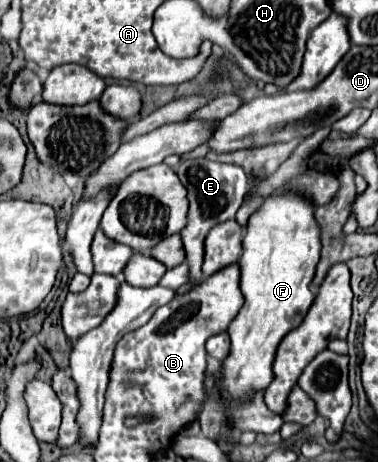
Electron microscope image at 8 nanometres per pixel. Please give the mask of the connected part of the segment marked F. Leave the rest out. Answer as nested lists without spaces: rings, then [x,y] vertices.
[[[288,189],[286,193],[270,195],[264,199],[264,203],[258,207],[256,213],[250,215],[246,225],[246,237],[244,237],[244,253],[240,257],[240,291],[244,295],[244,305],[236,319],[228,327],[228,335],[232,339],[230,357],[222,363],[224,379],[220,383],[222,391],[226,391],[228,403],[232,399],[248,399],[254,391],[266,389],[272,381],[272,361],[276,355],[276,349],[282,341],[282,337],[296,329],[304,315],[308,313],[314,295],[310,291],[310,283],[314,279],[316,265],[320,261],[320,225],[314,217],[314,203],[294,189]]]

